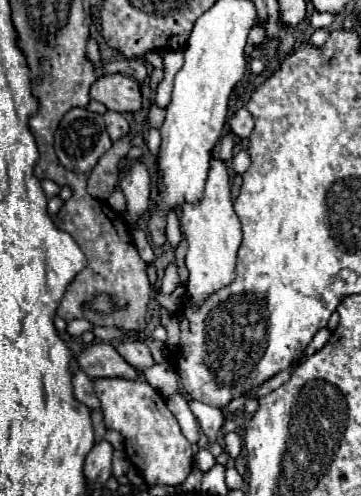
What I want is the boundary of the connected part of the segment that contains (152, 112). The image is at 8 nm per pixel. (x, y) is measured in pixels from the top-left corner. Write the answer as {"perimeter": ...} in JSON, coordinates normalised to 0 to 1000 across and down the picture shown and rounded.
{"perimeter":[[[418,212],[418,216],[413,216],[413,224],[407,224],[402,244],[407,244],[407,252],[413,252],[413,256],[440,260],[440,256],[452,252],[452,244],[457,244],[457,224],[452,224],[446,216],[435,216],[435,212]]]}

